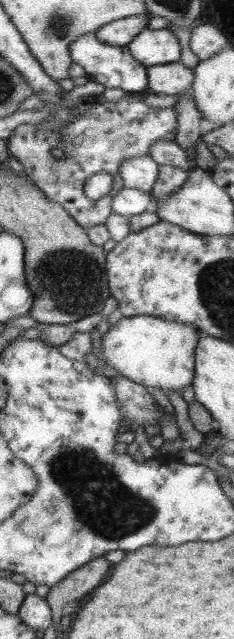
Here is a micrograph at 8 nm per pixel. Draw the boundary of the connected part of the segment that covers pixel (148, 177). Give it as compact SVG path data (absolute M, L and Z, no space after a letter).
M146 155L135 158L124 158L119 164L119 175L123 178L125 188L135 188L152 192L153 184L159 176L159 165L153 157Z

